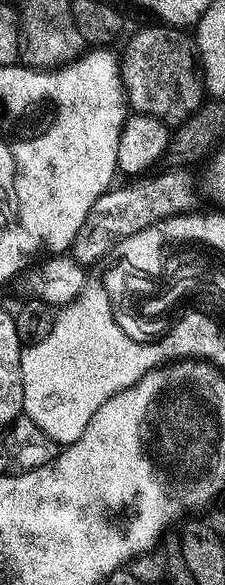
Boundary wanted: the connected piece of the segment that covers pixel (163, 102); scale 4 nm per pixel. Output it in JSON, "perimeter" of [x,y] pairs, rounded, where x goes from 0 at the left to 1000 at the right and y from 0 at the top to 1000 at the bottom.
{"perimeter":[[[680,41],[613,51],[533,85],[542,116],[542,149],[560,152],[560,173],[573,186],[600,195],[653,195],[680,202],[716,202],[742,215],[787,219],[867,195],[907,173],[907,142],[898,116],[880,103],[880,80],[867,67],[844,65],[822,50],[733,41]]]}

